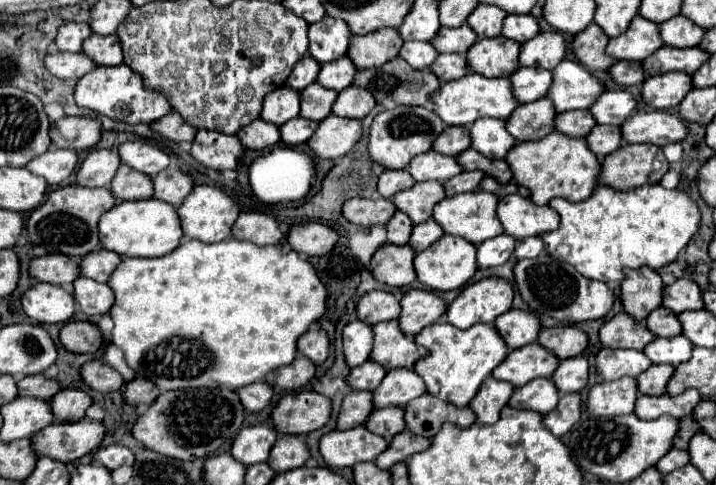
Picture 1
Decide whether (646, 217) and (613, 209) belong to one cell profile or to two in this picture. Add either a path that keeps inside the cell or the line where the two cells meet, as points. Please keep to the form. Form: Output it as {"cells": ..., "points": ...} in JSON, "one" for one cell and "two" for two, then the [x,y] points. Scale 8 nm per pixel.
{"cells":"one","points":[[633,208]]}

